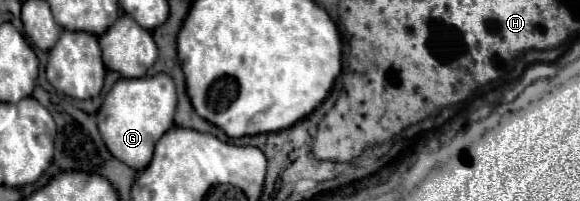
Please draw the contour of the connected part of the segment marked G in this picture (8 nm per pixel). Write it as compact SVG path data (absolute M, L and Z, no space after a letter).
M166 73L140 79L118 79L96 115L100 135L108 151L136 171L146 169L146 165L152 161L158 139L174 127L176 105L176 85Z

